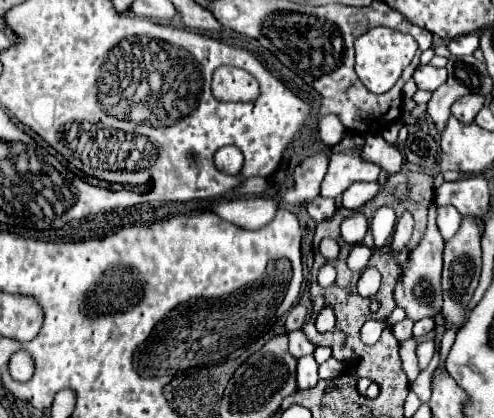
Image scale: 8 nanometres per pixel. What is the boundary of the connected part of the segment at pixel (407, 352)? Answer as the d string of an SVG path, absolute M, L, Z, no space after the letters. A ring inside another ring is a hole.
M435 328L429 334L422 337L412 336L409 340L405 340L401 344L401 362L403 362L403 370L409 378L409 382L413 382L419 376L419 366L417 366L417 356L415 356L415 344L434 340Z

